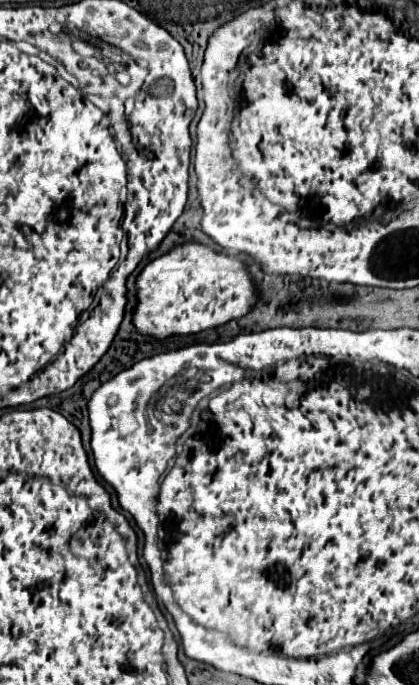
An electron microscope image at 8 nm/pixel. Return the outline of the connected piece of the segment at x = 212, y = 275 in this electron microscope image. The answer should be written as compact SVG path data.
M184 243L174 247L170 253L152 259L138 275L138 307L134 315L134 325L156 339L170 335L190 335L204 329L212 329L228 323L230 319L240 319L250 311L256 301L256 287L252 283L248 267L230 255L216 253L200 243Z

